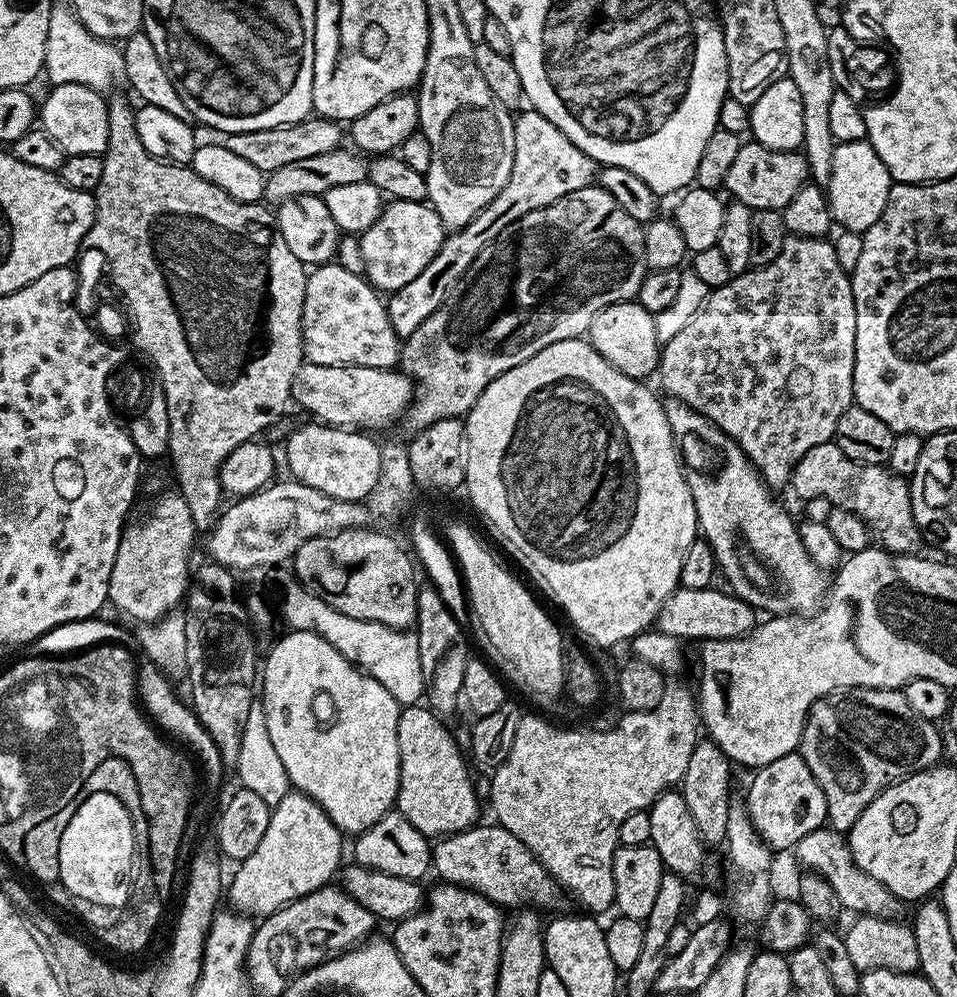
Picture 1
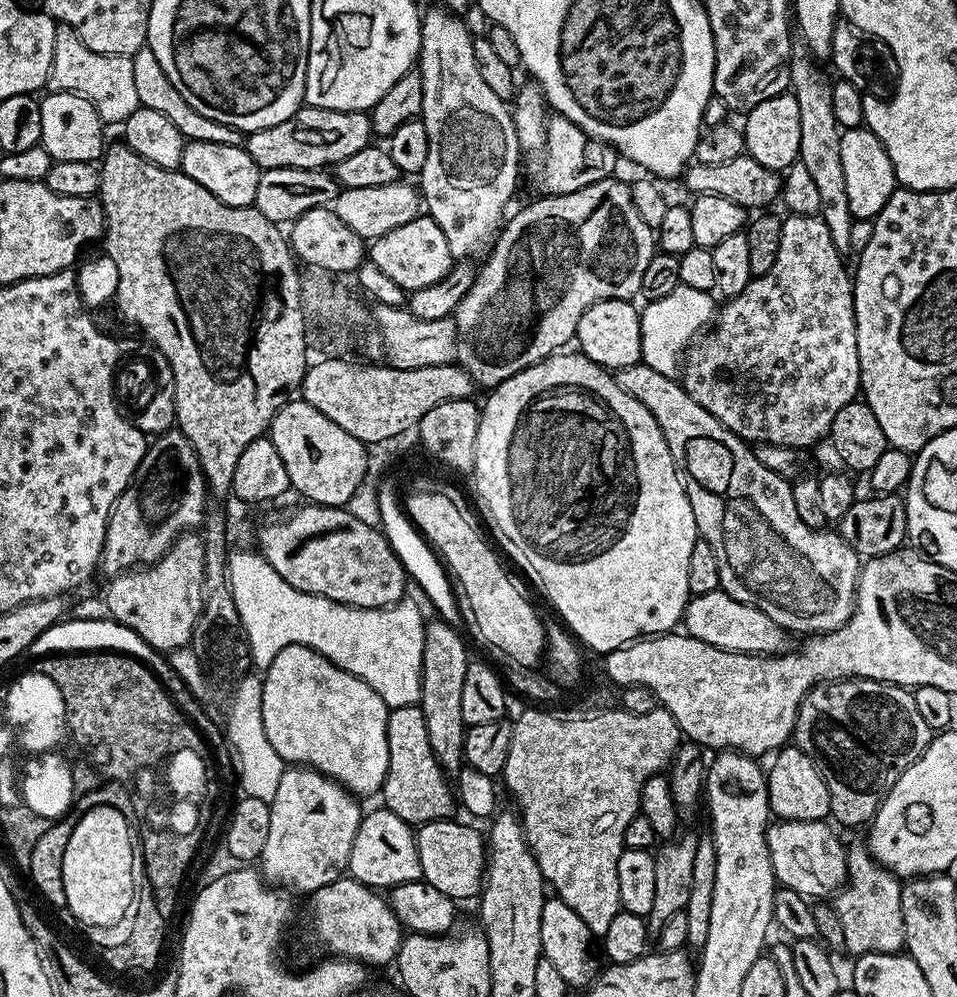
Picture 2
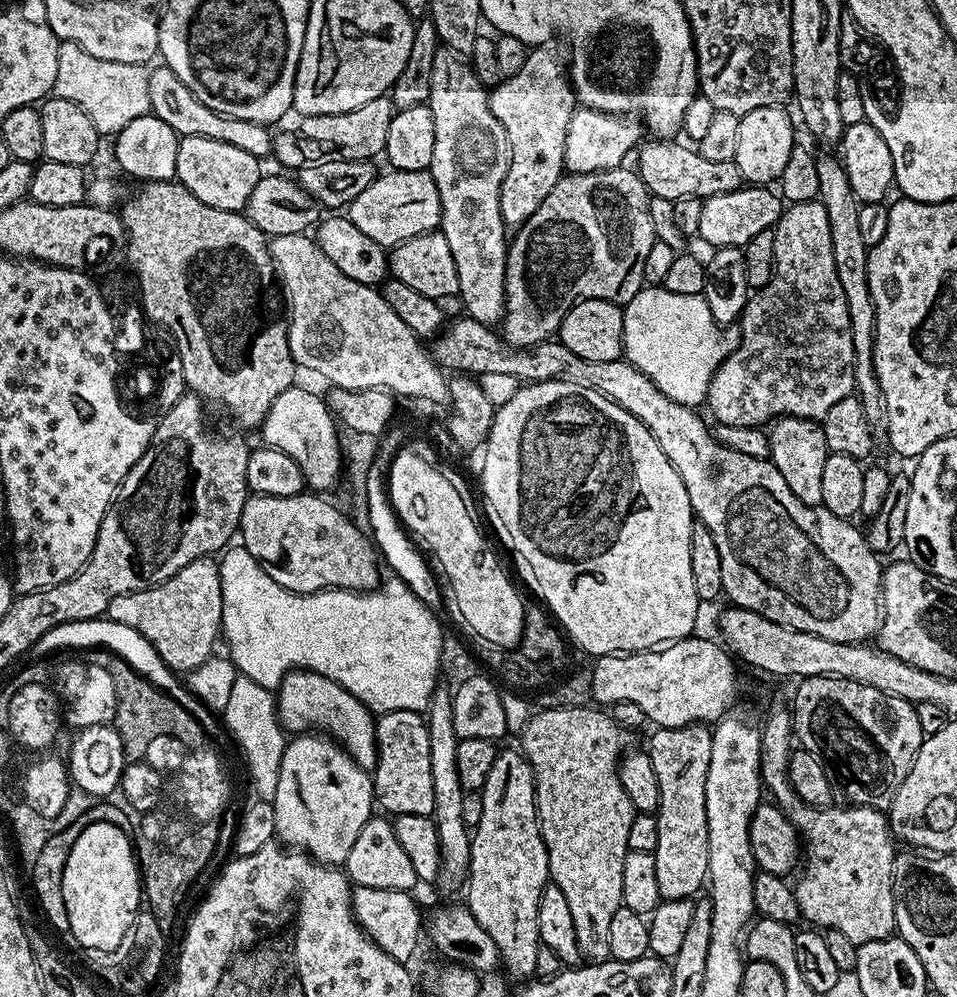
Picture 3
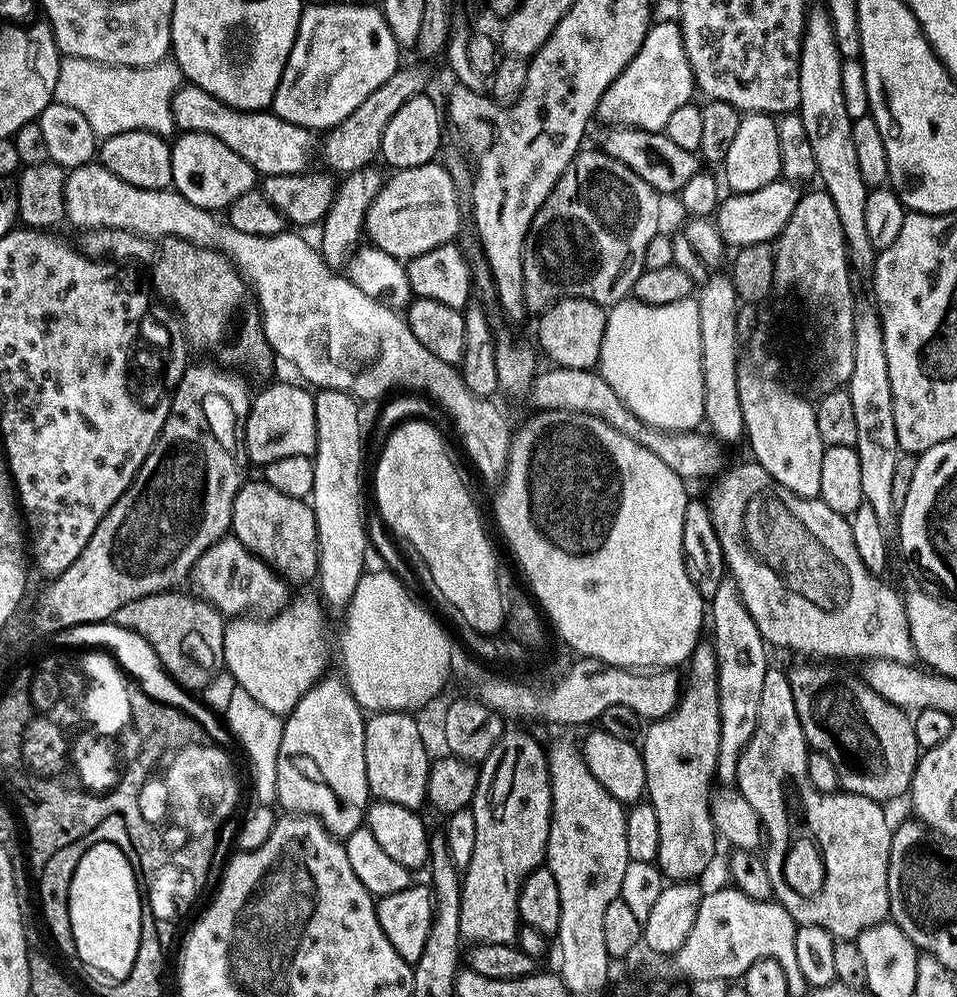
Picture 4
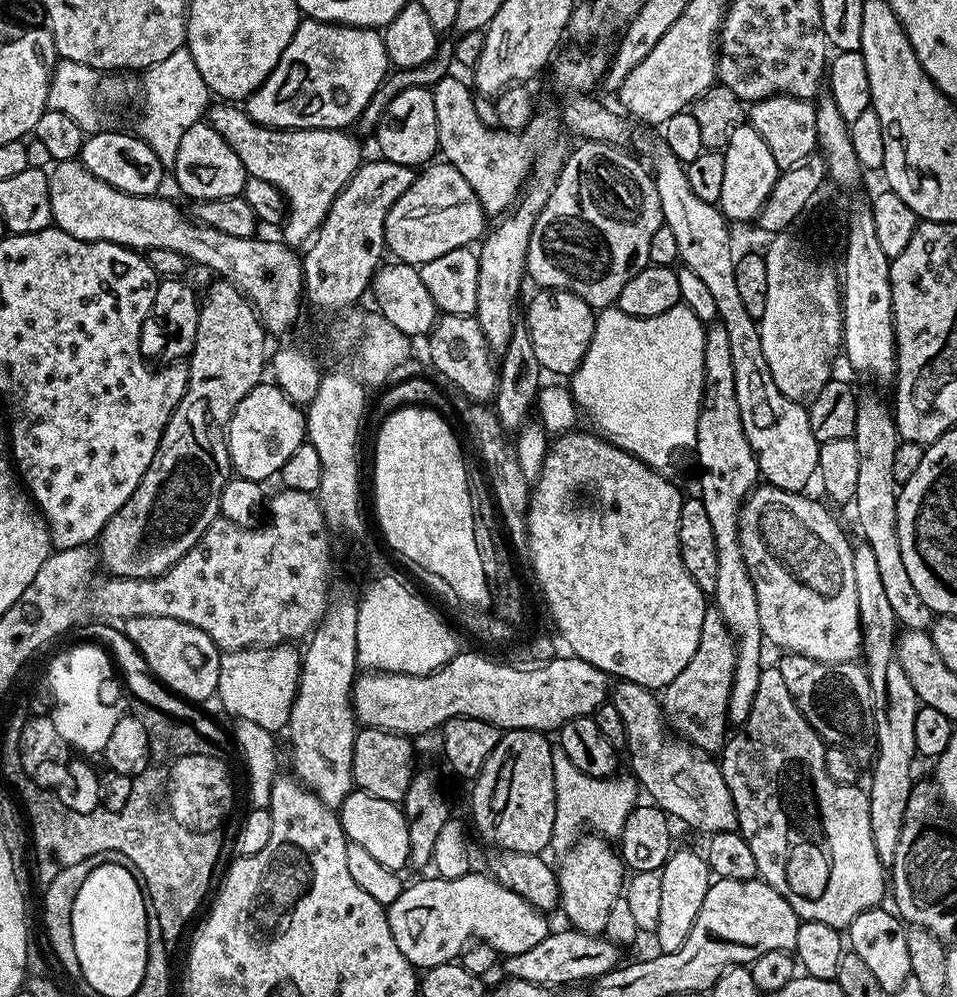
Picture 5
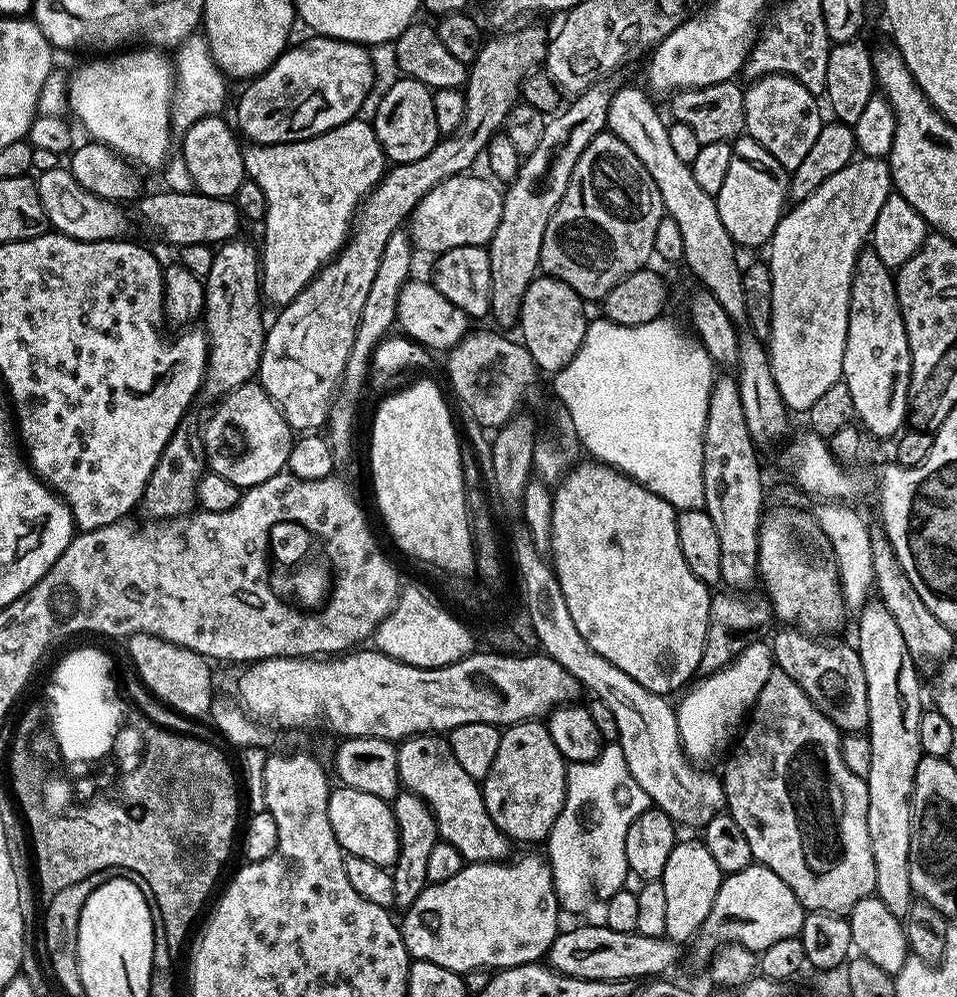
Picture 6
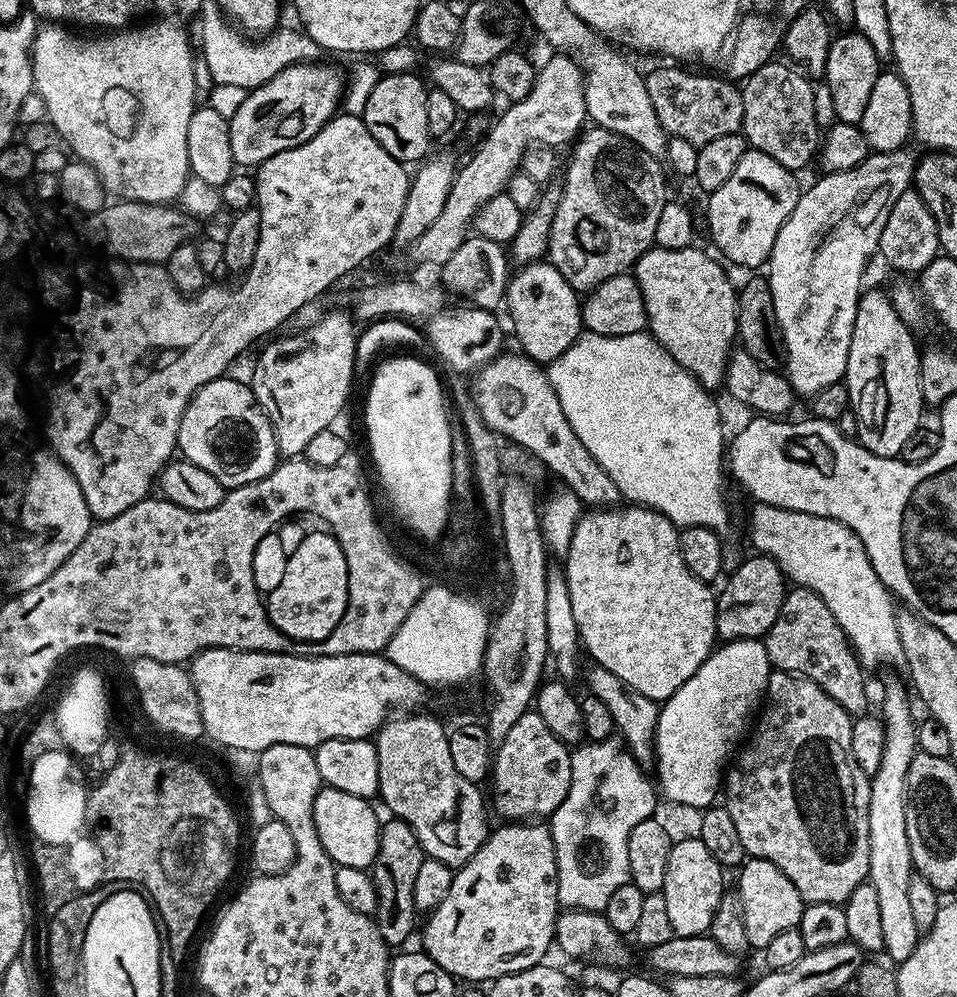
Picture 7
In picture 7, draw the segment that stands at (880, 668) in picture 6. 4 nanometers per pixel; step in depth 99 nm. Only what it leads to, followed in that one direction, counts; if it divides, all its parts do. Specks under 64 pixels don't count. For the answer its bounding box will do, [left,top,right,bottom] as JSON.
[867,680,922,962]

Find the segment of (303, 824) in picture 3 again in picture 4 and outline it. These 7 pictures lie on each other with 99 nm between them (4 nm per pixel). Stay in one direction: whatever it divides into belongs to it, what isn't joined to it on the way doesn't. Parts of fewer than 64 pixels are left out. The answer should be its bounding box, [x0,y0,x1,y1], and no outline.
[276,675,370,838]

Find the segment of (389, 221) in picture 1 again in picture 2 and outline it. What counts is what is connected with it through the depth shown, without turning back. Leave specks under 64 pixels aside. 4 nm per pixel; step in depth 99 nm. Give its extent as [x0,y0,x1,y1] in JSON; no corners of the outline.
[370,214,454,294]

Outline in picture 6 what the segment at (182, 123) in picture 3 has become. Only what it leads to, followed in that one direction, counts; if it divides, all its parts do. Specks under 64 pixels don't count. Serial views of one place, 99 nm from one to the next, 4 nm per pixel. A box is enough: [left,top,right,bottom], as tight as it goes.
[244,119,386,306]

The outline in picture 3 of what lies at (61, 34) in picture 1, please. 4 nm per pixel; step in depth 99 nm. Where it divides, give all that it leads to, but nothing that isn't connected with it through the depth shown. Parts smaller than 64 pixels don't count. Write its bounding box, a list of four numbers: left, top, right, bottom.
[51,41,150,134]

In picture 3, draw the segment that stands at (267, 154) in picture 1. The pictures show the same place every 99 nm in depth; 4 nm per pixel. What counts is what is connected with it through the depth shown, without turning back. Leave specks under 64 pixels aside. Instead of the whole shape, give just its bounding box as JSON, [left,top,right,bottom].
[271,95,394,170]

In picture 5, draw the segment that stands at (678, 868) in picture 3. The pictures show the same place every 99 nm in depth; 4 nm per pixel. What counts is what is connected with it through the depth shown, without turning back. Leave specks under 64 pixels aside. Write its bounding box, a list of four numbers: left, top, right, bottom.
[658,607,737,753]

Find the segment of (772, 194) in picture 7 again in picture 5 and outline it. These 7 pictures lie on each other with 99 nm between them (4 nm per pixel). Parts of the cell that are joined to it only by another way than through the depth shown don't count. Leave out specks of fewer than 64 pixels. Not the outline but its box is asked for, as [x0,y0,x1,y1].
[718,122,780,222]

